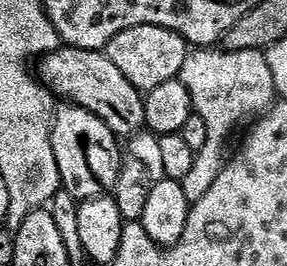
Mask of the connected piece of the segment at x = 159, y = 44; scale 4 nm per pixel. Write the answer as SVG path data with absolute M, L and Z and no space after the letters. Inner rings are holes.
M139 23L136 27L125 27L120 33L116 33L116 37L112 37L106 42L104 53L108 57L108 61L112 61L112 65L116 65L116 69L120 69L120 73L124 73L124 77L128 77L131 85L139 89L149 89L178 79L184 65L186 67L189 62L189 50L189 44L175 31L169 31L168 28L155 23Z

